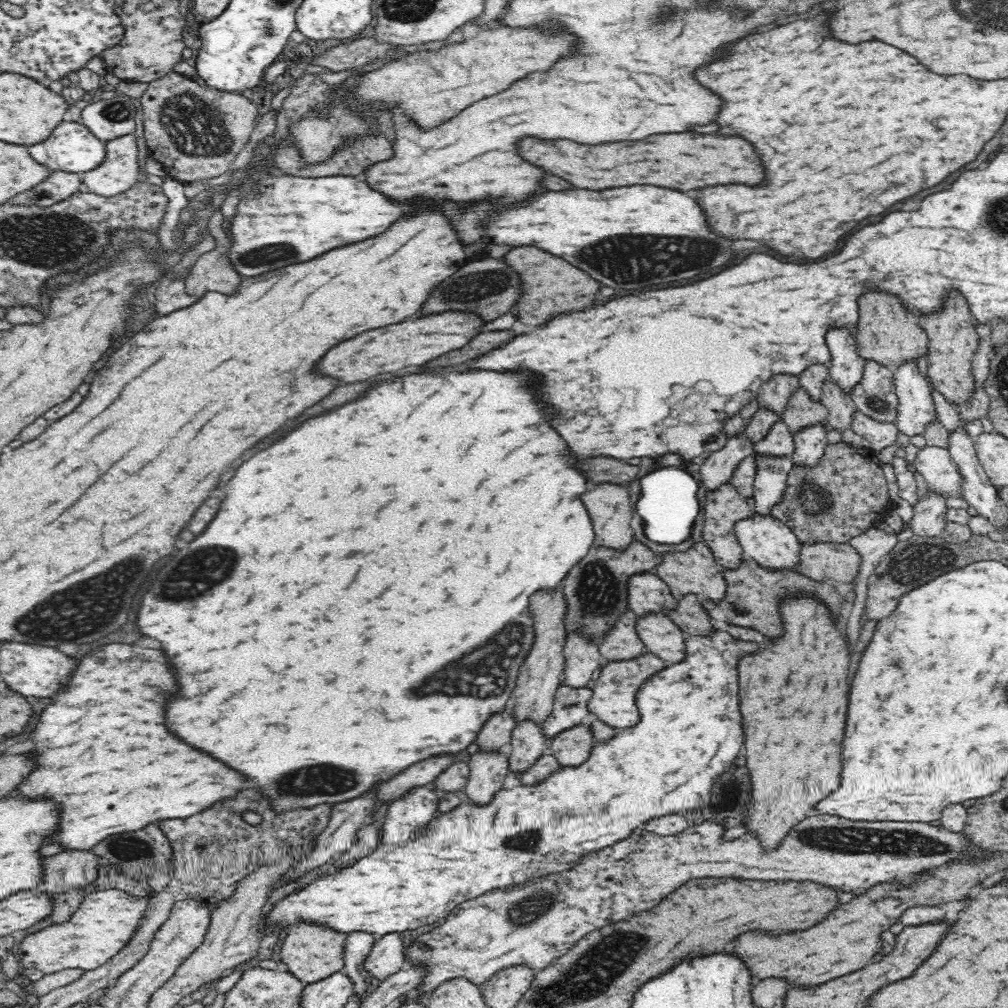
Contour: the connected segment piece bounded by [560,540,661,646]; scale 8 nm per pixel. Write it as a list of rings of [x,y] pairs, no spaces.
[[[635,541],[624,550],[593,547],[564,578],[560,593],[566,601],[563,616],[565,636],[579,634],[589,644],[600,645],[606,634],[618,622],[620,615],[629,610],[628,586],[630,578],[642,572],[650,573],[661,562],[661,557],[640,541]]]

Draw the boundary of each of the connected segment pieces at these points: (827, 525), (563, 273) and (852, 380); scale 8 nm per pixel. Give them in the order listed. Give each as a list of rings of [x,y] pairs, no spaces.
[[[844,442],[829,444],[825,456],[816,468],[798,468],[793,466],[788,474],[788,488],[784,500],[774,506],[773,518],[788,527],[801,544],[820,544],[828,542],[834,544],[848,543],[851,538],[860,536],[874,524],[883,521],[892,511],[894,502],[888,492],[888,484],[884,477],[883,463],[872,449],[853,448]]]
[[[518,246],[512,252],[506,254],[510,262],[514,262],[516,271],[522,270],[522,287],[524,287],[524,296],[522,296],[522,306],[518,306],[518,316],[524,324],[534,324],[540,326],[560,314],[574,314],[574,312],[584,312],[586,308],[594,306],[602,284],[596,282],[588,272],[582,268],[570,266],[560,256],[554,256],[542,248],[536,246]]]
[[[834,330],[834,334],[830,334],[830,354],[832,355],[832,362],[828,367],[830,379],[842,393],[852,396],[856,388],[861,386],[866,366],[865,360],[857,351],[854,333],[850,330],[848,332]]]

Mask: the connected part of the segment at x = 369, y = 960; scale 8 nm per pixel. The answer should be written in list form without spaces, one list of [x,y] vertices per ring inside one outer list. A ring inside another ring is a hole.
[[[399,934],[384,935],[374,943],[372,950],[363,962],[363,972],[376,982],[384,982],[392,974],[407,968],[403,940]]]

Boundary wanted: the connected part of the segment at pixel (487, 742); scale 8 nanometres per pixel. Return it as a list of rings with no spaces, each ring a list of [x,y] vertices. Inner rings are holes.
[[[510,707],[496,716],[492,716],[489,722],[478,732],[476,744],[479,752],[500,752],[502,746],[511,743],[511,736],[516,722],[510,716]]]

